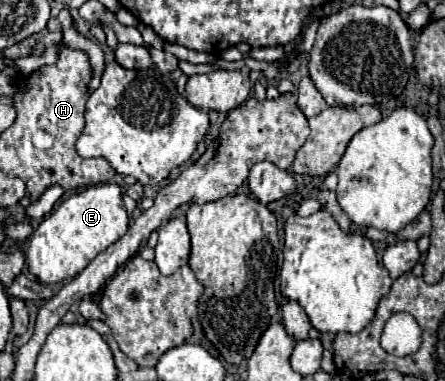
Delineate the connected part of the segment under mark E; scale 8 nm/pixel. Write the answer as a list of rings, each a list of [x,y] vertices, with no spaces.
[[[102,184],[92,186],[80,194],[74,194],[66,200],[62,200],[50,216],[46,216],[38,228],[34,230],[34,236],[26,250],[26,266],[28,272],[34,274],[42,284],[58,284],[66,278],[76,278],[100,252],[104,252],[108,246],[112,246],[120,236],[124,236],[128,230],[128,214],[122,204],[122,188],[116,184]]]

